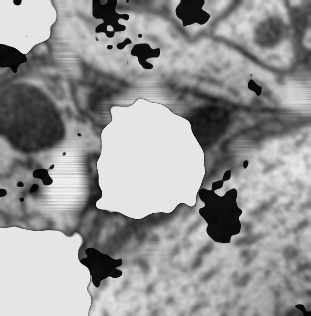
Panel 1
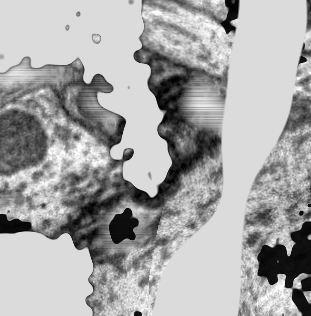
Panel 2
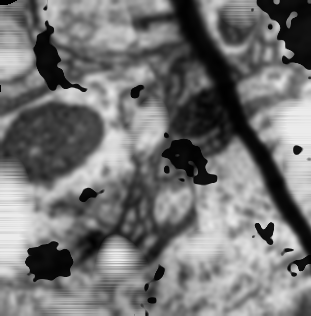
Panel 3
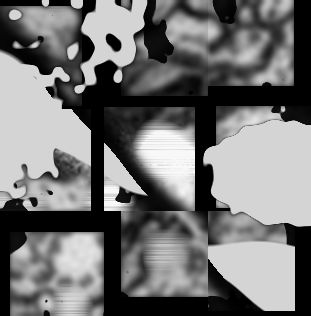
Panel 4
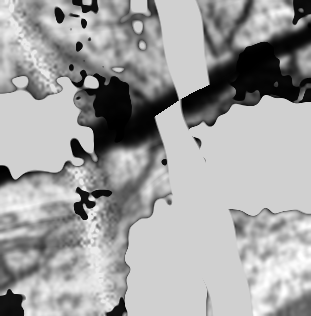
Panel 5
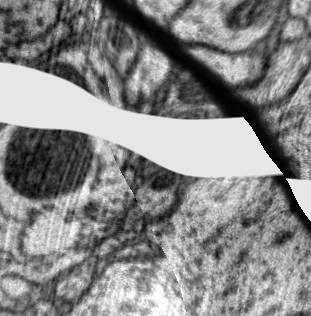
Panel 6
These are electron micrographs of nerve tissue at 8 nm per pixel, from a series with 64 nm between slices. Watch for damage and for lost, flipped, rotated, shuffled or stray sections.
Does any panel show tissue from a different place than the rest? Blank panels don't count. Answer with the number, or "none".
none

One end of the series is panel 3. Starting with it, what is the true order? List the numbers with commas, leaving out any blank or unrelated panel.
3, 4, 6, 5, 1, 2

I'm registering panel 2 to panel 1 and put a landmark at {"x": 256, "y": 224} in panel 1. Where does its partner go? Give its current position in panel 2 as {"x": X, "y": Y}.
{"x": 277, "y": 218}

